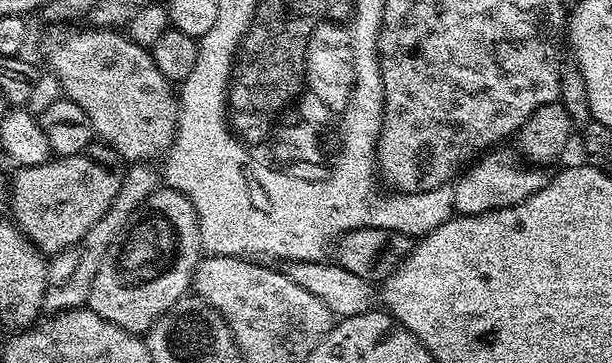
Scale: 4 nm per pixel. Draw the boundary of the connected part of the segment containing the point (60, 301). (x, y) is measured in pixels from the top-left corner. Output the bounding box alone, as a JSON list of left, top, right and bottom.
[44,162,159,314]

